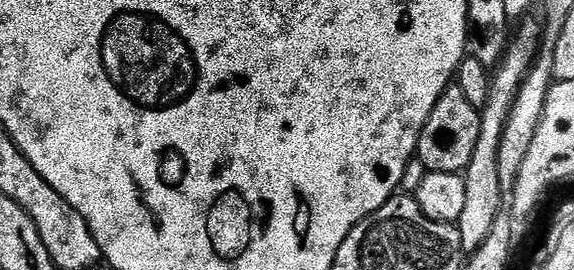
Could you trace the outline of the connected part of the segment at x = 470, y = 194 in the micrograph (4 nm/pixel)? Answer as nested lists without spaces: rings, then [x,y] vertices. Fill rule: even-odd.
[[[526,22],[517,27],[506,55],[498,63],[492,74],[488,104],[480,111],[480,140],[476,140],[476,152],[472,152],[472,160],[464,171],[468,189],[464,192],[464,213],[457,222],[462,249],[466,252],[477,252],[488,240],[488,232],[492,232],[492,224],[496,224],[498,215],[503,213],[504,195],[500,188],[500,140],[504,136],[504,128],[508,124],[508,116],[512,112],[512,104],[518,95],[518,89],[534,67],[534,60],[540,49],[540,26],[534,22]]]

